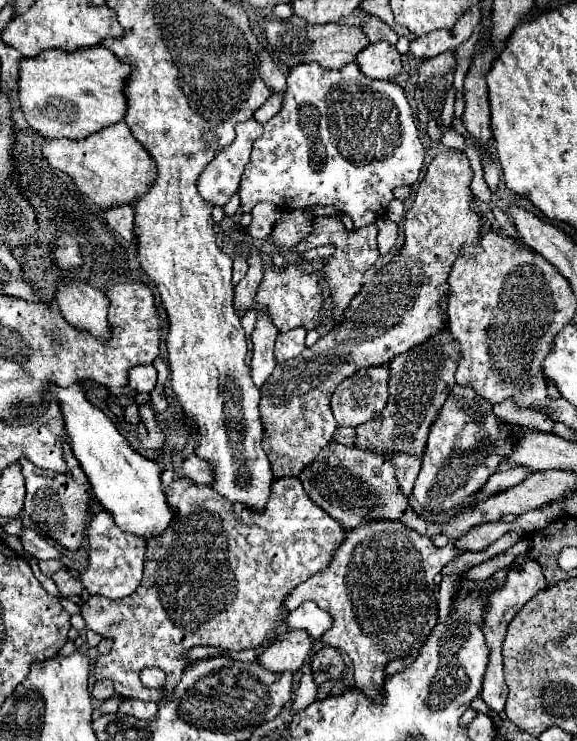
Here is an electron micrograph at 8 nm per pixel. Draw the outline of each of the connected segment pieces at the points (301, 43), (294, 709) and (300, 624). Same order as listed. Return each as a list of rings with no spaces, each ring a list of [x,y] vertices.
[[[291,16],[289,20],[269,20],[265,26],[267,42],[273,50],[273,56],[283,62],[283,66],[293,68],[305,62],[317,62],[323,68],[343,68],[349,62],[355,62],[357,54],[369,44],[359,26],[347,24],[307,24],[303,18]]]
[[[307,660],[307,668],[303,670],[303,676],[299,680],[299,686],[295,690],[295,700],[291,702],[291,716],[299,714],[301,710],[305,710],[311,702],[317,700],[317,684],[313,682],[311,676],[311,660]]]
[[[311,600],[303,602],[287,616],[289,630],[305,629],[313,639],[319,639],[325,630],[329,630],[329,624],[333,624],[333,618]]]

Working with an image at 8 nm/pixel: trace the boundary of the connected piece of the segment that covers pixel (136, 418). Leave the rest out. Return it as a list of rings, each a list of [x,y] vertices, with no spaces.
[[[131,402],[131,404],[123,406],[123,418],[125,418],[129,424],[139,424],[139,422],[141,422],[141,416],[139,416],[139,406],[137,406],[137,402]]]

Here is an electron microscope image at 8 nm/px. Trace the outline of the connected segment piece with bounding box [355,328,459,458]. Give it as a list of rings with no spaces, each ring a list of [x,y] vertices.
[[[445,328],[431,340],[425,340],[421,346],[415,346],[413,350],[395,356],[389,362],[389,402],[383,410],[383,416],[379,420],[371,420],[355,428],[355,446],[373,454],[393,452],[421,458],[431,424],[435,422],[445,398],[455,386],[453,374],[457,370],[459,360],[457,352],[457,344]]]

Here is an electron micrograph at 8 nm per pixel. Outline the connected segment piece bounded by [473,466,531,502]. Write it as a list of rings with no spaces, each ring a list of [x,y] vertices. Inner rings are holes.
[[[521,466],[521,468],[515,468],[515,470],[497,472],[497,474],[493,474],[493,476],[489,478],[489,482],[487,482],[487,484],[483,486],[483,490],[473,498],[473,502],[483,500],[483,498],[489,498],[489,496],[493,496],[495,492],[501,492],[501,490],[505,490],[505,488],[511,488],[511,486],[523,482],[529,474],[531,474],[531,470],[527,470],[527,468],[523,468],[523,466]]]

